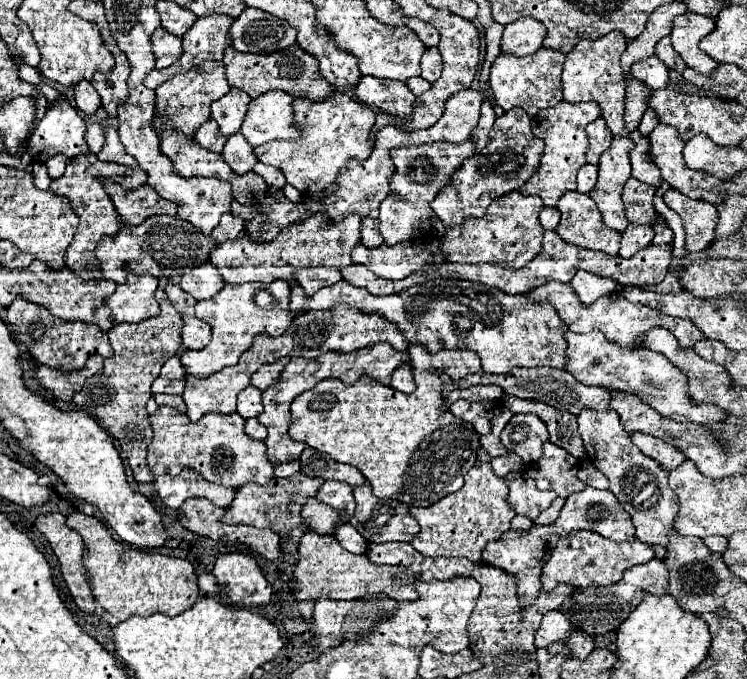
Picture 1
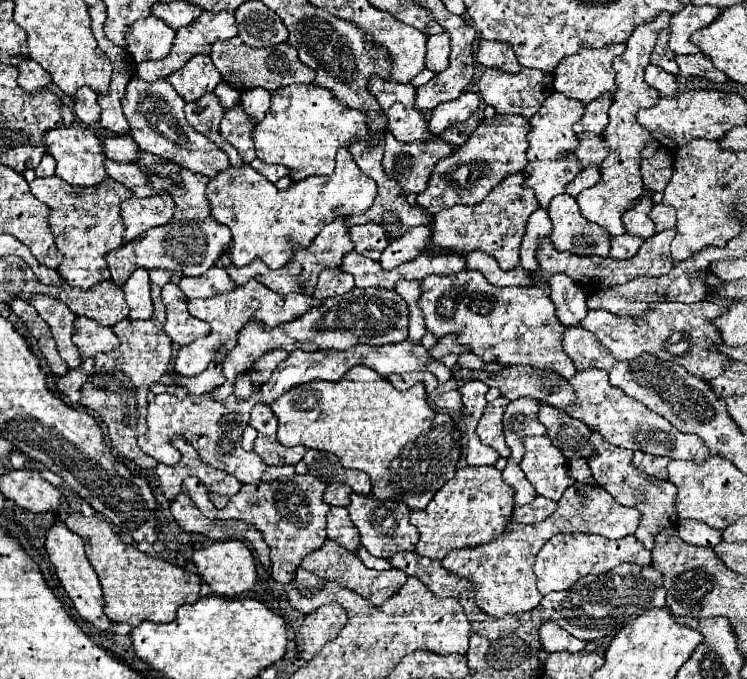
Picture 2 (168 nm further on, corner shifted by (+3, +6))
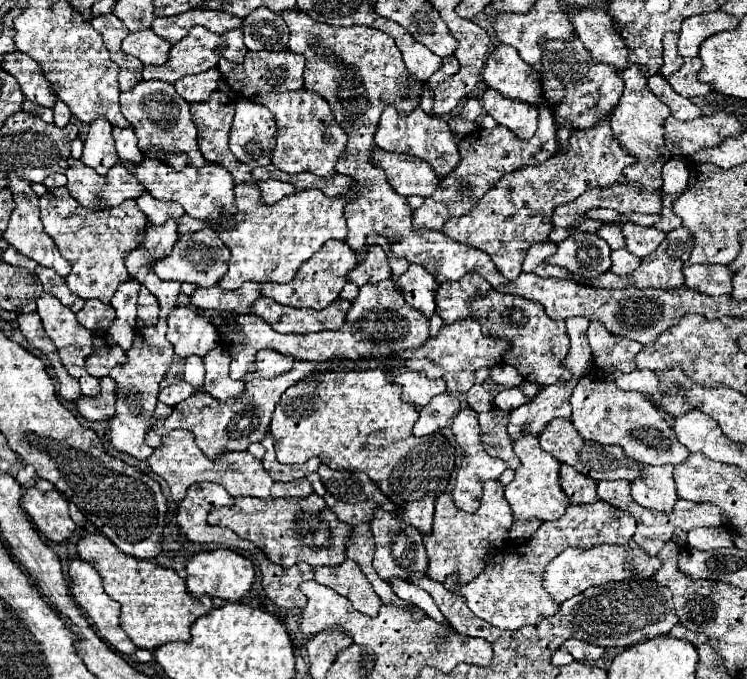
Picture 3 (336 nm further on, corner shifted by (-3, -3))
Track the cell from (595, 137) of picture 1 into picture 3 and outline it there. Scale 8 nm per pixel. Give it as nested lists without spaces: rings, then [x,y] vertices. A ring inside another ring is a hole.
[[[578,37],[570,41],[572,43],[562,43],[562,39],[546,39],[546,43],[542,43],[542,49],[546,51],[546,55],[542,55],[542,93],[556,121],[568,121],[572,127],[588,129],[618,105],[624,83],[614,67],[590,63],[590,53],[582,47]]]

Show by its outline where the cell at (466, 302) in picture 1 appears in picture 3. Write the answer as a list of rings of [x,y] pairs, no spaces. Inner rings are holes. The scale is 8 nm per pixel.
[[[476,271],[466,273],[460,281],[454,281],[454,283],[448,281],[448,283],[438,285],[436,305],[438,305],[440,317],[448,325],[460,319],[474,317],[482,323],[482,333],[512,341],[512,349],[504,355],[504,361],[516,367],[526,381],[534,381],[540,385],[554,385],[558,383],[558,379],[570,377],[570,373],[562,365],[562,359],[566,357],[568,347],[570,347],[566,325],[564,321],[550,319],[542,305],[532,303],[528,299],[520,299],[516,295],[498,293]]]

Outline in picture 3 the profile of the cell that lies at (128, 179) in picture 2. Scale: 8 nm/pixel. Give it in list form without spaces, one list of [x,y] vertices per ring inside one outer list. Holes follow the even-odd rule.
[[[148,191],[144,195],[140,195],[136,199],[136,203],[154,225],[162,225],[168,219],[174,219],[178,223],[178,219],[184,215],[184,211],[182,211],[182,207],[178,203],[174,203],[174,201],[170,201],[170,203],[168,201],[158,201]]]

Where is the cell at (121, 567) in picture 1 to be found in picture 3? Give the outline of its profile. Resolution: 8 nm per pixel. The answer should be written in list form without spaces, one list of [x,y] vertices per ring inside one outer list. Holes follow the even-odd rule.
[[[100,533],[82,535],[78,541],[78,555],[82,561],[92,563],[104,583],[104,591],[122,605],[120,625],[130,635],[136,647],[156,649],[174,641],[190,641],[192,623],[208,615],[212,609],[212,599],[208,595],[196,599],[186,591],[184,579],[166,567],[160,567],[152,561],[138,561],[122,551]]]

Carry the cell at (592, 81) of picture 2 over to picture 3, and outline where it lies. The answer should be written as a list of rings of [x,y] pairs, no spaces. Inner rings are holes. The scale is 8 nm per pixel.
[[[594,7],[570,11],[570,23],[574,23],[580,41],[592,53],[596,63],[608,63],[616,71],[628,67],[626,45],[606,11],[594,11]]]

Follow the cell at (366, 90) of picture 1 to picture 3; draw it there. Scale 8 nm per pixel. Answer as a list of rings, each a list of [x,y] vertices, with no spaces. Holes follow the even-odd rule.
[[[386,107],[380,117],[380,127],[374,135],[374,143],[384,151],[406,153],[426,161],[432,167],[432,171],[438,173],[438,179],[444,179],[446,175],[450,175],[450,171],[454,171],[460,163],[458,143],[454,141],[454,135],[450,133],[448,123],[442,117],[426,115],[422,109],[414,109],[410,115],[400,115],[394,107]]]

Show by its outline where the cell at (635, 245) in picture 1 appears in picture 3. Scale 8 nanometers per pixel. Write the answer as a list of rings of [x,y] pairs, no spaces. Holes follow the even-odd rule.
[[[628,249],[612,251],[610,259],[612,259],[612,273],[616,275],[630,275],[640,265],[640,259],[632,255]]]

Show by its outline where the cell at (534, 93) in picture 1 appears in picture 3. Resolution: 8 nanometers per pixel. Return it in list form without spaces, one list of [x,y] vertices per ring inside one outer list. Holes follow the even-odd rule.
[[[486,89],[482,95],[484,109],[498,125],[508,127],[518,139],[530,139],[536,133],[538,109],[528,103],[518,103],[500,95],[500,91]]]

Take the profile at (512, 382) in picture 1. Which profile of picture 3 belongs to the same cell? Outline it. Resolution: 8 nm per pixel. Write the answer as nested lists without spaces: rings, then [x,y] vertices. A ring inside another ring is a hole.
[[[518,387],[504,389],[504,391],[500,391],[500,393],[494,397],[496,407],[498,407],[498,409],[502,409],[502,411],[512,411],[514,407],[524,405],[526,401],[528,401],[528,399],[526,399],[526,395],[524,395]]]

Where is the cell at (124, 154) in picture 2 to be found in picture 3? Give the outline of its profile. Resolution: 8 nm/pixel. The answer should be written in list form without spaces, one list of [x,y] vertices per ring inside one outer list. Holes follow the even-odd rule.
[[[144,159],[142,163],[134,165],[132,171],[138,177],[138,181],[148,189],[150,195],[154,195],[160,201],[180,203],[186,215],[210,223],[212,229],[220,229],[220,225],[222,227],[234,225],[234,217],[230,217],[230,215],[236,215],[238,211],[234,203],[234,181],[232,181],[232,175],[222,165],[204,165],[200,169],[186,167],[184,171],[172,171],[160,161]]]

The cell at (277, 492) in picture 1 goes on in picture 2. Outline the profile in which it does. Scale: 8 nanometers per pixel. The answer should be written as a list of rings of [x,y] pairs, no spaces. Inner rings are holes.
[[[312,474],[304,476],[292,476],[292,478],[278,478],[274,482],[260,482],[260,484],[244,484],[238,494],[234,494],[224,508],[216,508],[212,500],[208,498],[208,490],[198,478],[188,476],[184,480],[184,486],[192,498],[192,502],[200,508],[200,512],[206,518],[240,518],[244,522],[254,524],[262,534],[266,544],[270,546],[270,558],[272,558],[272,578],[276,582],[292,582],[292,574],[304,556],[308,556],[312,550],[320,548],[326,540],[326,514],[330,510],[328,504],[324,504],[322,494],[326,490],[326,482],[320,482]]]

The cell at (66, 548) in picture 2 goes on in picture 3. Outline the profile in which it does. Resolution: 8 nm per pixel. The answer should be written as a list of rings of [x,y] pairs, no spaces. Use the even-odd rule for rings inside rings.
[[[74,559],[72,565],[70,565],[70,579],[72,579],[72,595],[76,599],[76,603],[82,607],[82,611],[86,613],[86,617],[90,619],[92,627],[96,629],[96,633],[108,643],[110,649],[122,653],[122,655],[128,655],[132,657],[132,661],[136,661],[136,655],[134,655],[134,643],[130,641],[130,637],[122,631],[120,627],[120,621],[118,621],[118,615],[120,615],[120,607],[114,599],[110,599],[102,587],[102,581],[100,581],[100,575],[94,571],[94,567],[82,559]]]

